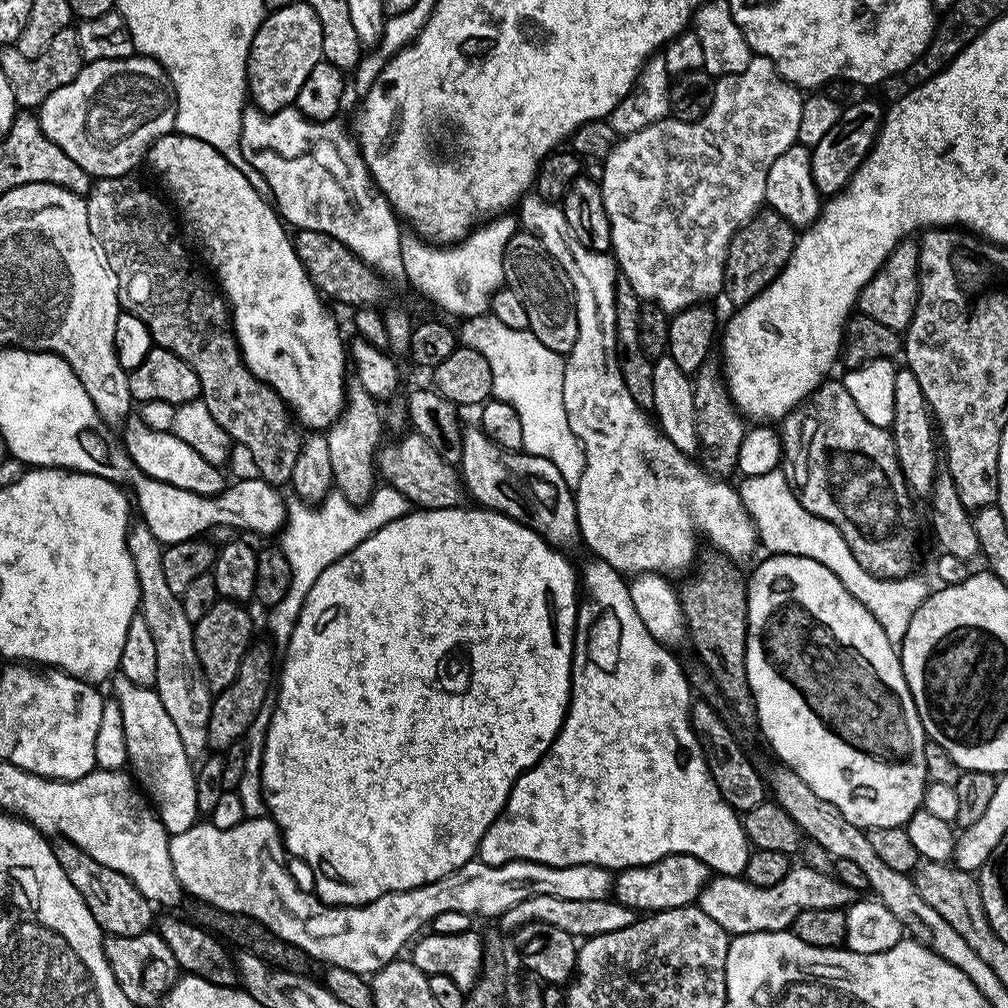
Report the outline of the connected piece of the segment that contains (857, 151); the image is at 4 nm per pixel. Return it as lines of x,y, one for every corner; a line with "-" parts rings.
861,100
847,105
840,113
840,120
822,138
822,142
810,149
812,154
812,173
814,186
820,191
821,197
836,196
850,182
850,178
862,166
862,162
872,152
876,135
884,125
885,105
876,100

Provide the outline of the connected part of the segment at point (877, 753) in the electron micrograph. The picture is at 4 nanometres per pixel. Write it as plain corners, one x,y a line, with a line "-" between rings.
775,554
765,555
765,560
753,570
752,576
747,577
748,585
748,637
746,638
746,678
750,682
750,690
752,697
756,703
756,724
762,735
768,739
770,747
776,751
776,756
781,765
790,770
794,770
794,774
798,774
798,778
802,778
802,782
806,782
806,786
810,786
810,790
814,790
814,794
818,794
818,798
826,798
826,802
830,802
833,806
838,806
838,810
842,810
842,814
846,814
846,818
850,818
850,822
854,822
858,827
865,830
874,828
898,827
903,828
907,825
908,819
916,812
921,811
924,802
924,789
928,787
930,781
926,774
926,750
924,749
926,737
924,735
924,727
918,718
918,710
914,698
908,689
908,683
904,677
904,671
900,665
900,654
897,645
890,642
890,638
886,638
886,630
882,630
882,626
878,626
878,622
874,618
874,614
870,614
870,610
866,610
866,606
862,606
862,602
858,602
858,598
854,598
854,594
850,594
850,590
846,590
846,586
837,578
830,570
826,570
826,566
822,566
822,562
814,562
814,558
802,558
801,556
777,556

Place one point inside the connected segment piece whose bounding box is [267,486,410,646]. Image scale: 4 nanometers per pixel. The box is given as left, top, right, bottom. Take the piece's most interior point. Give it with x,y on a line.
313,537

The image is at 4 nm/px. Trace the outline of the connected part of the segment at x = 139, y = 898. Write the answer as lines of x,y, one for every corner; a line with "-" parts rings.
57,839
52,849
58,858
58,866
62,866
74,890
82,894
82,902
86,902
90,914
94,914
94,922
98,922
108,936
137,936
153,927
154,905
145,898
142,890
138,890
138,886
134,886
134,882
130,882
130,878
118,874
118,870
110,870
110,866
102,866
102,862
94,862
86,850
74,846
69,840

